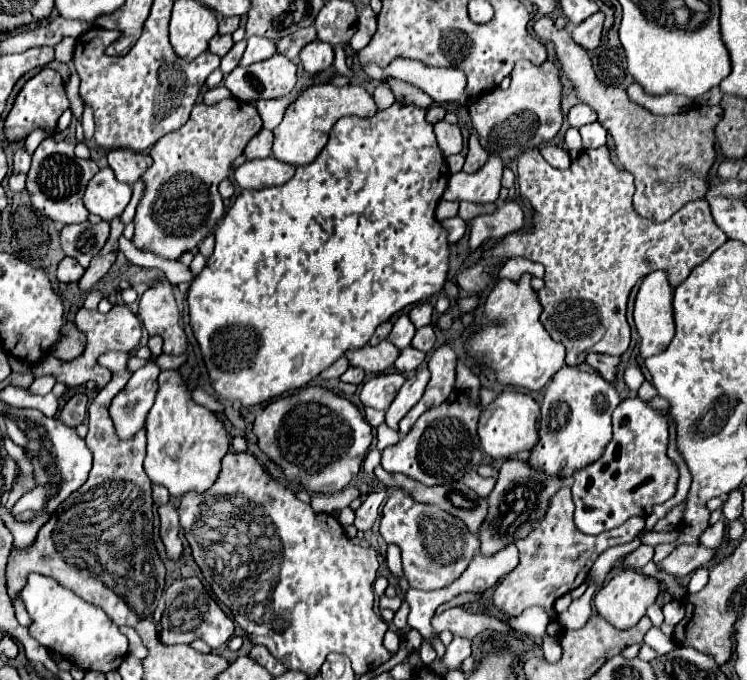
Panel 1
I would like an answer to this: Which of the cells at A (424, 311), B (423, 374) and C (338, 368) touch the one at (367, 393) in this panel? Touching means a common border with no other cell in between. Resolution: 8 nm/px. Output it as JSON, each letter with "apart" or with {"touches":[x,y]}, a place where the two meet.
{"A":"apart","B":{"touches":[395,395]},"C":"apart"}

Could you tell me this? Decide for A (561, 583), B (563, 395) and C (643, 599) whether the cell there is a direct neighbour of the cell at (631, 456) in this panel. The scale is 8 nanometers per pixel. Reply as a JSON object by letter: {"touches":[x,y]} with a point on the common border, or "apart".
{"A":{"touches":[603,531]},"B":{"touches":[606,446]},"C":"apart"}

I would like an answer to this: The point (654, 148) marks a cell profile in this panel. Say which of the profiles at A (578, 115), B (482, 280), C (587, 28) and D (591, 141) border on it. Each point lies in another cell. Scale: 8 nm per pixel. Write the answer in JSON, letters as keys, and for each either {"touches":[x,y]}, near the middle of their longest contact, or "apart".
{"A":{"touches":[592,109]},"B":{"touches":[635,191]},"C":{"touches":[576,42]},"D":{"touches":[603,126]}}

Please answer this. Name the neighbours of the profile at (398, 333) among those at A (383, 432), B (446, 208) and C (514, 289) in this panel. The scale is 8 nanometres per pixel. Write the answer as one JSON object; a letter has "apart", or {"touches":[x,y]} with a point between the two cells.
{"A":"apart","B":"apart","C":"apart"}

